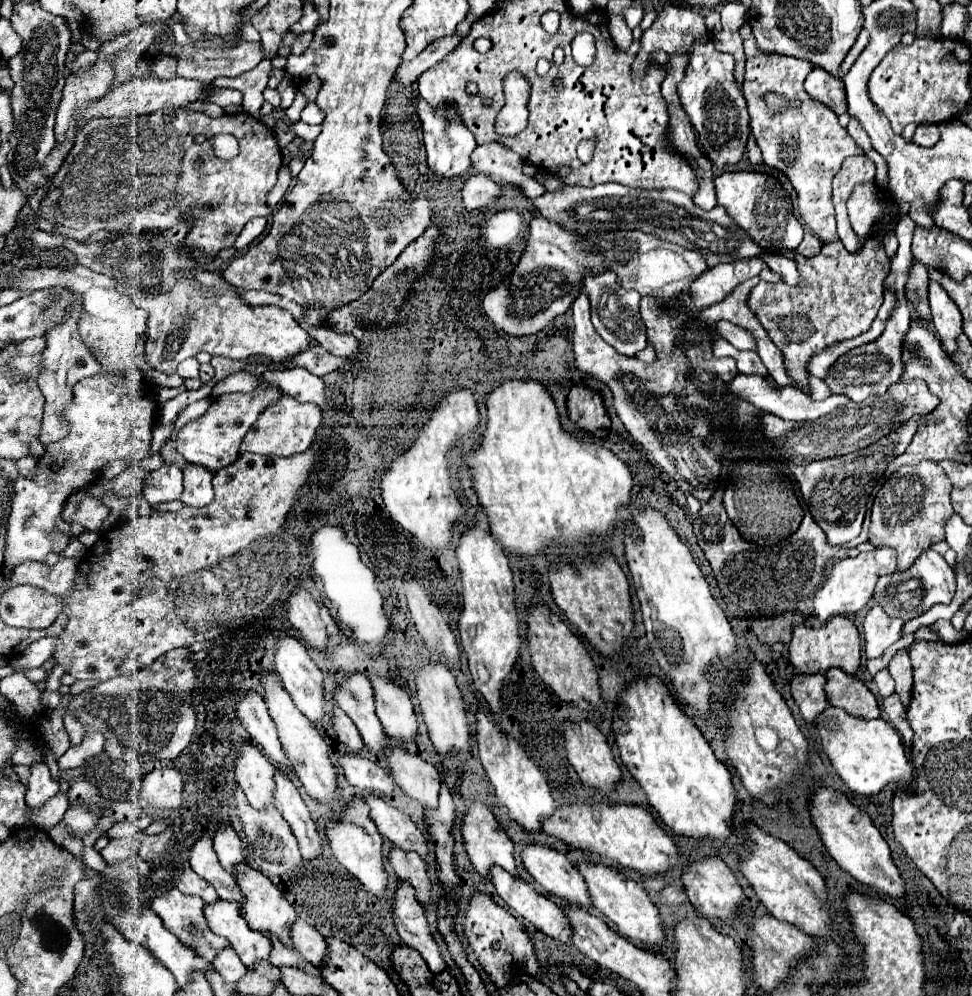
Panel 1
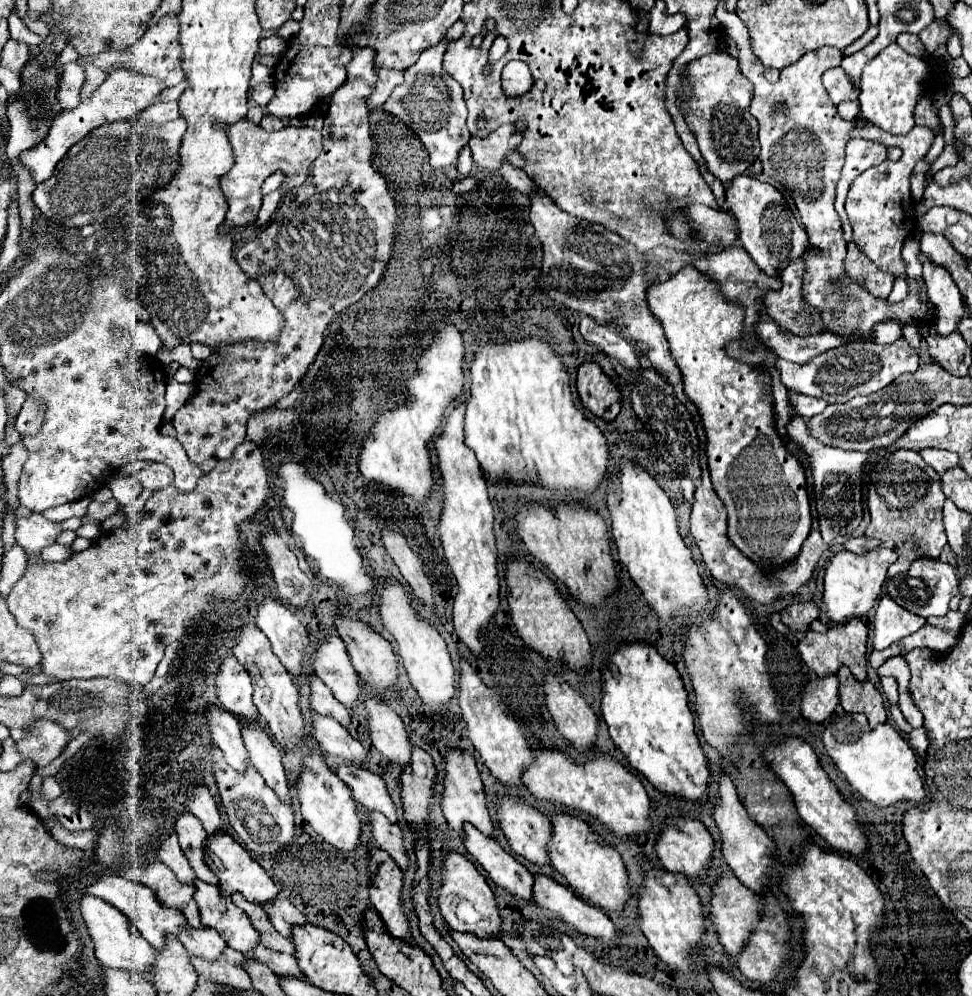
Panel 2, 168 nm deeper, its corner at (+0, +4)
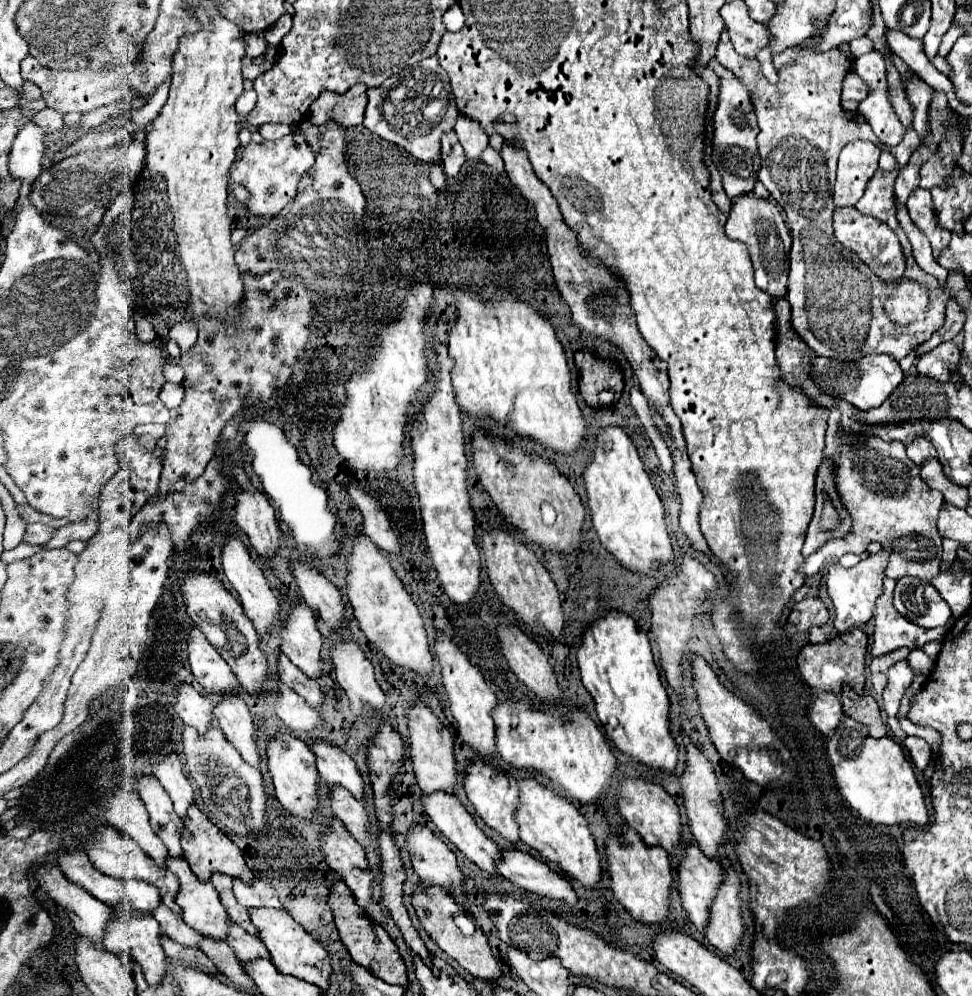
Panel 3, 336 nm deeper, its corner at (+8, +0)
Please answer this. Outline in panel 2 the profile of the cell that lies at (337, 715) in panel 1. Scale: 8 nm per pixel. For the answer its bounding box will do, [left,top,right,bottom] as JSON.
[310,676,350,726]

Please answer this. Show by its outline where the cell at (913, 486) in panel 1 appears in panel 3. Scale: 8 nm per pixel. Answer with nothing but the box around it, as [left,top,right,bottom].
[802,408,942,582]

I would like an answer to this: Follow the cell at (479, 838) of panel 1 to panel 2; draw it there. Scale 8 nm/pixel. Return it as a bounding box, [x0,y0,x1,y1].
[442,750,494,838]

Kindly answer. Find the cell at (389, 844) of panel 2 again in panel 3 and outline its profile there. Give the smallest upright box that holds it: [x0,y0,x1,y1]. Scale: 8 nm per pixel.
[328,786,370,844]

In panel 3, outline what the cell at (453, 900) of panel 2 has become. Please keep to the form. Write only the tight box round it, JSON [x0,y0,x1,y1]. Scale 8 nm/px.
[408,824,466,906]

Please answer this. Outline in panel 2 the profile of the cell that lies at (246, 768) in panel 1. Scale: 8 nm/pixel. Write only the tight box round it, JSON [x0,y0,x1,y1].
[208,706,250,772]

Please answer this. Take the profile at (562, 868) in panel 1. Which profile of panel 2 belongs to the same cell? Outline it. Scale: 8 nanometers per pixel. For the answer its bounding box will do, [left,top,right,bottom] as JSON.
[498,798,552,866]

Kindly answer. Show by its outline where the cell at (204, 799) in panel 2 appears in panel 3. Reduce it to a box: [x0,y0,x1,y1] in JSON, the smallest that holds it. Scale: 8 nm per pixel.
[152,752,194,816]

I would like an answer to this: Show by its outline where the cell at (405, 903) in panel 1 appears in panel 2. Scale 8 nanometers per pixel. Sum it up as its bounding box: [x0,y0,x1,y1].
[368,848,418,946]

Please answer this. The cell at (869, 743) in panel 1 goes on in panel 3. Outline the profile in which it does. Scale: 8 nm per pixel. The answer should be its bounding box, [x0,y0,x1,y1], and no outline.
[828,716,928,826]

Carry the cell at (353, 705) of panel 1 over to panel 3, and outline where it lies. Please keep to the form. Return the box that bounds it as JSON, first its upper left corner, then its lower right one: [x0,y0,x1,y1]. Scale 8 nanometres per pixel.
[280,598,322,678]

